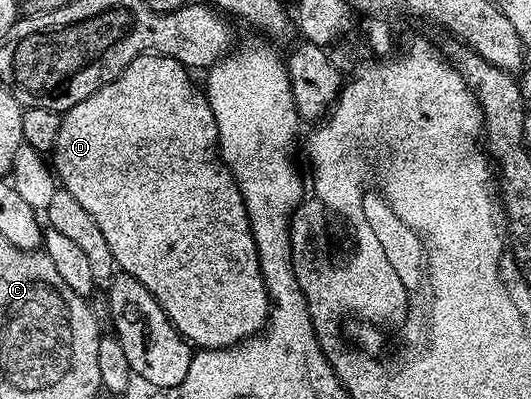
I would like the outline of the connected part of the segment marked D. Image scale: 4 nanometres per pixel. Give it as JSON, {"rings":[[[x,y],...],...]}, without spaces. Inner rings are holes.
{"rings":[[[164,55],[137,56],[111,83],[97,89],[97,93],[85,97],[85,101],[62,112],[61,133],[57,133],[57,145],[53,152],[53,171],[62,190],[73,193],[73,198],[86,209],[89,217],[97,221],[97,229],[101,229],[105,242],[113,252],[116,268],[122,274],[131,275],[141,281],[141,285],[149,289],[149,293],[159,302],[171,324],[192,348],[212,351],[222,347],[234,347],[242,339],[249,339],[262,331],[267,325],[268,315],[271,314],[271,299],[267,296],[265,281],[259,268],[259,254],[253,229],[249,225],[245,201],[241,197],[235,176],[231,174],[219,153],[219,130],[213,117],[213,109],[206,94],[200,88],[199,91],[195,88],[191,75],[192,72],[183,64]]]}

